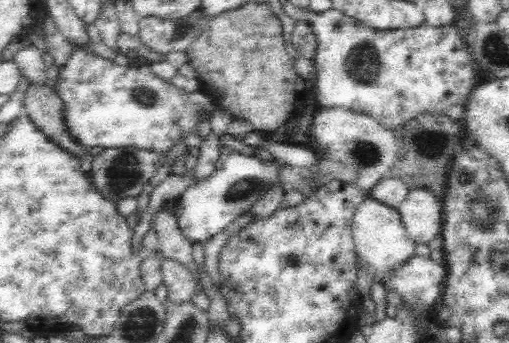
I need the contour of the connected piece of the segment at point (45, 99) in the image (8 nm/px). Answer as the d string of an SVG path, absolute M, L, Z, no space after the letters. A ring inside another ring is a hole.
M30 81L23 90L21 105L30 122L35 124L37 129L43 132L50 141L72 153L85 155L86 150L76 146L63 131L61 100L46 83Z

